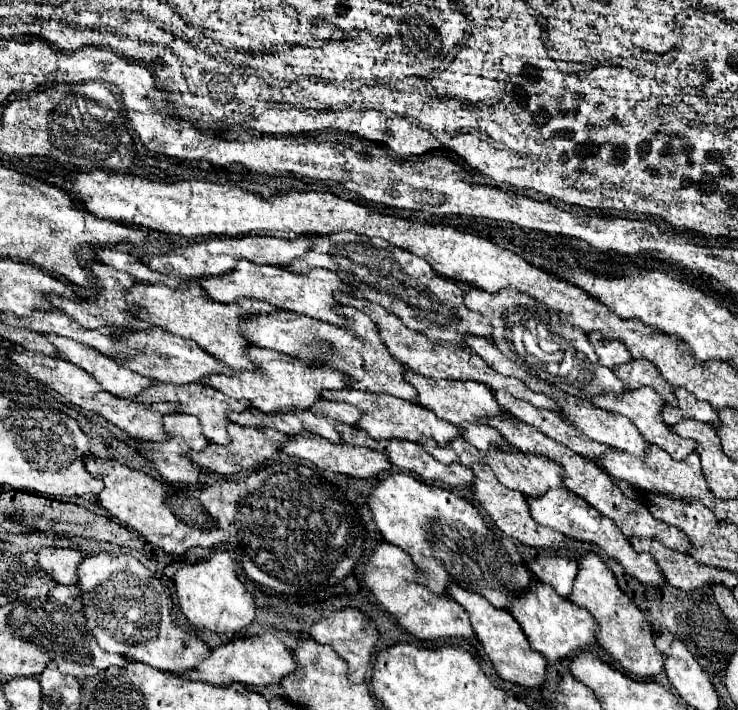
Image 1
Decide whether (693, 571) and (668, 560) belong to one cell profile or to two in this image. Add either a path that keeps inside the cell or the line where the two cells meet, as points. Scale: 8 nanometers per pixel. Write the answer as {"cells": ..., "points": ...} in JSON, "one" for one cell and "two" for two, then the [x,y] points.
{"cells":"one","points":[[682,562]]}

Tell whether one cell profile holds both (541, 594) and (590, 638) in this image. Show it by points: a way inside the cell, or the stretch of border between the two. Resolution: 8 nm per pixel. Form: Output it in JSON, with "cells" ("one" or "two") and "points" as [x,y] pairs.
{"cells":"one","points":[[556,619]]}

